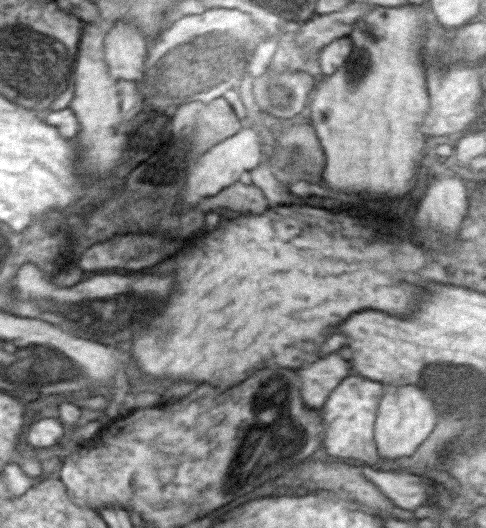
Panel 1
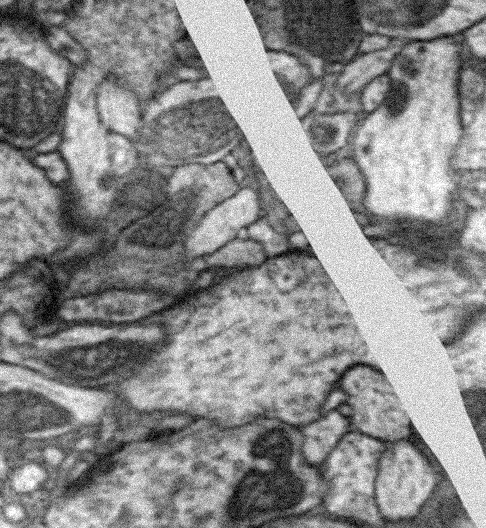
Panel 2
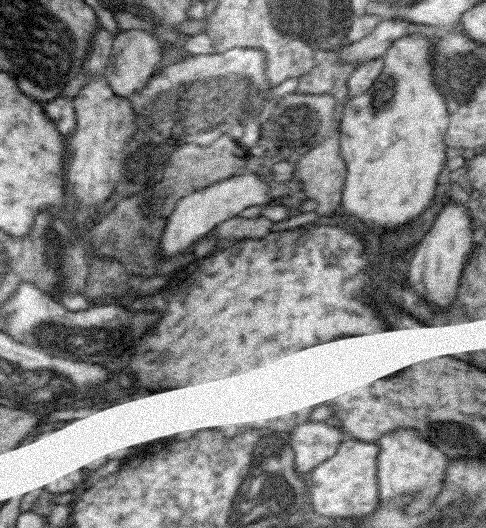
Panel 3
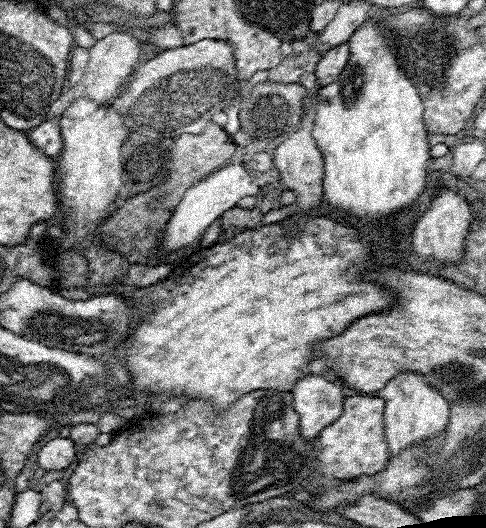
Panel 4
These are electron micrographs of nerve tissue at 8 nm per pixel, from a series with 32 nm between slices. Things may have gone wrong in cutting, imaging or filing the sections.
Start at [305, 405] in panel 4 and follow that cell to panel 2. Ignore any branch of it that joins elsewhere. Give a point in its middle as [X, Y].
[320, 439]

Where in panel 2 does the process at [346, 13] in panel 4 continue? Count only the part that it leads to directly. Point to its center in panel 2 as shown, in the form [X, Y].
[358, 72]

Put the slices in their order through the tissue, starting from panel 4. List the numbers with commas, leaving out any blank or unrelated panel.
4, 3, 1, 2

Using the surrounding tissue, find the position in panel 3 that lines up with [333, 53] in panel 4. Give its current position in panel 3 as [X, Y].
[367, 64]

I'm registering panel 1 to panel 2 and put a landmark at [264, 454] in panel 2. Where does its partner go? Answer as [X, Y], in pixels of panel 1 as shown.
[266, 405]

